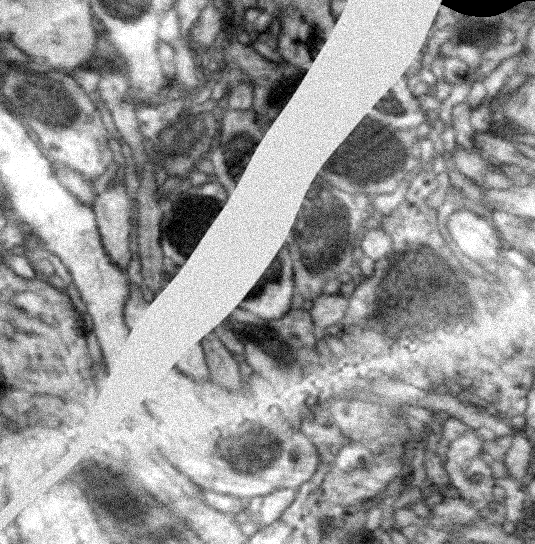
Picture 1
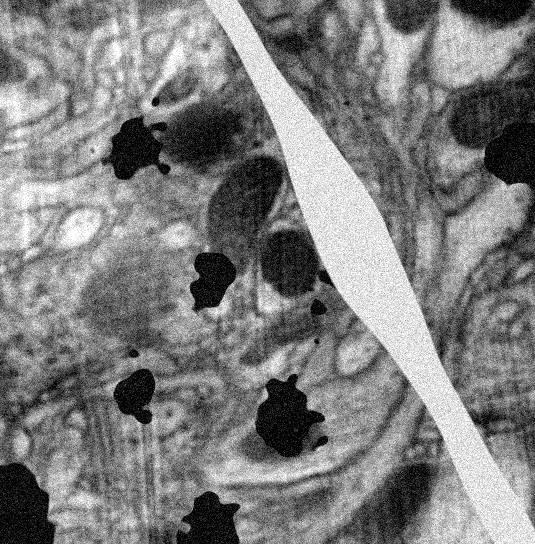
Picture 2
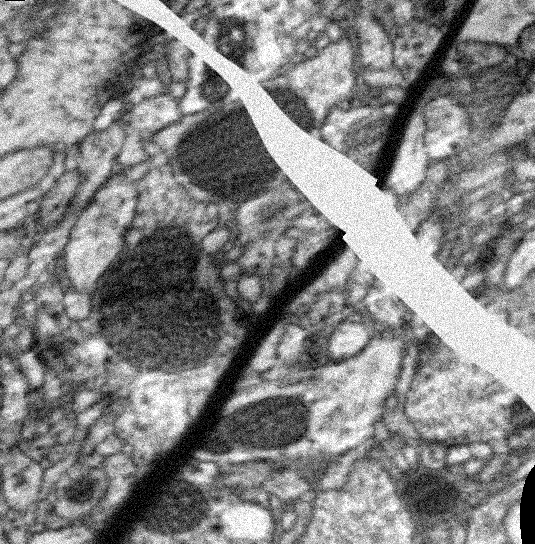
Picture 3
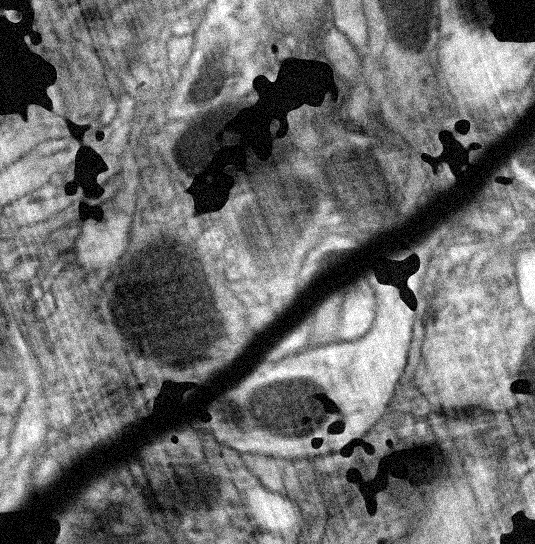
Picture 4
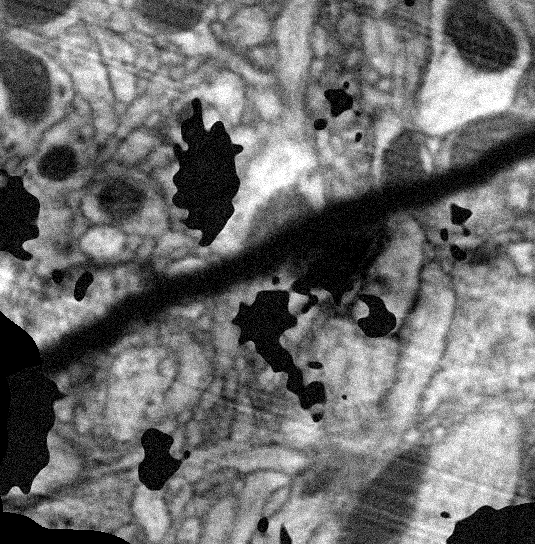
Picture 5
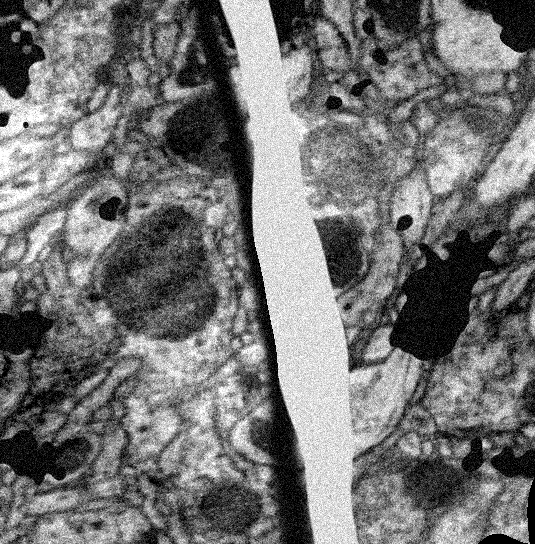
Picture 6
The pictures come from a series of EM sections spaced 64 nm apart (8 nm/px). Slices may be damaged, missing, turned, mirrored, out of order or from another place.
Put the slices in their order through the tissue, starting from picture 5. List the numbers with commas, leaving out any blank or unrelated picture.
5, 2, 1, 4, 6, 3

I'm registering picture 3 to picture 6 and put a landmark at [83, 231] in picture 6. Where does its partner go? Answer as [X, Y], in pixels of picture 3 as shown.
[83, 252]

